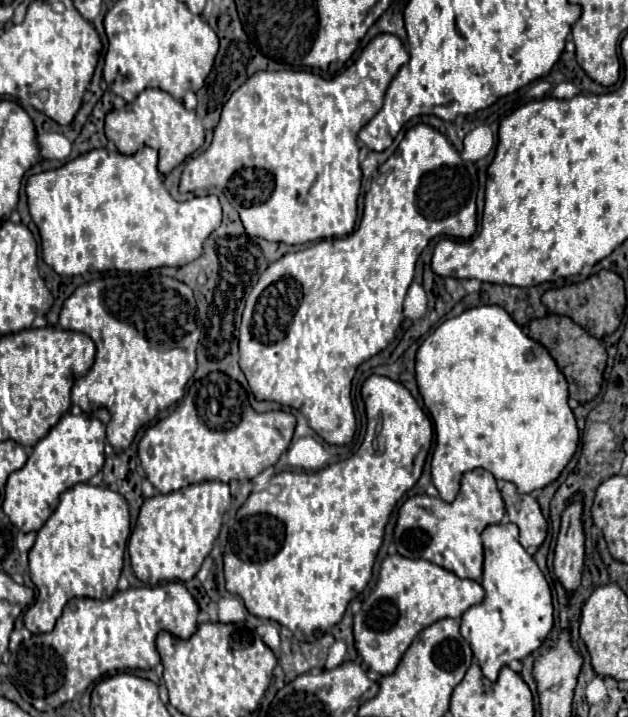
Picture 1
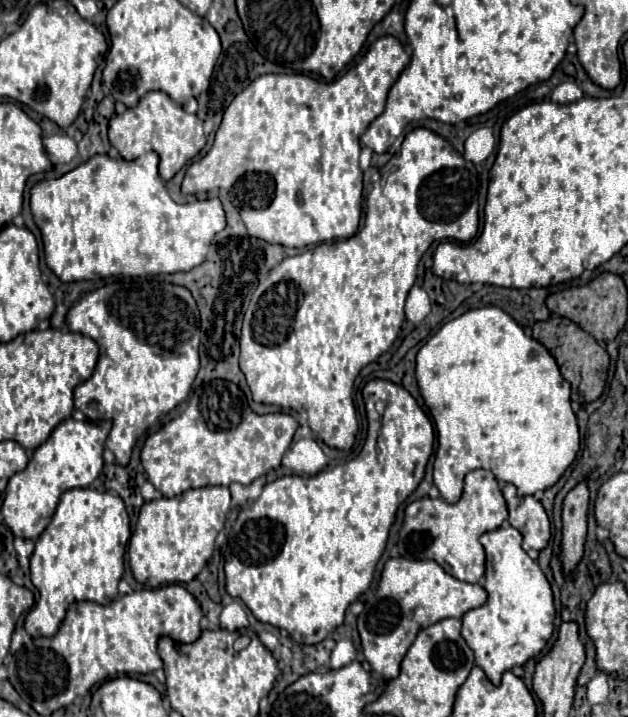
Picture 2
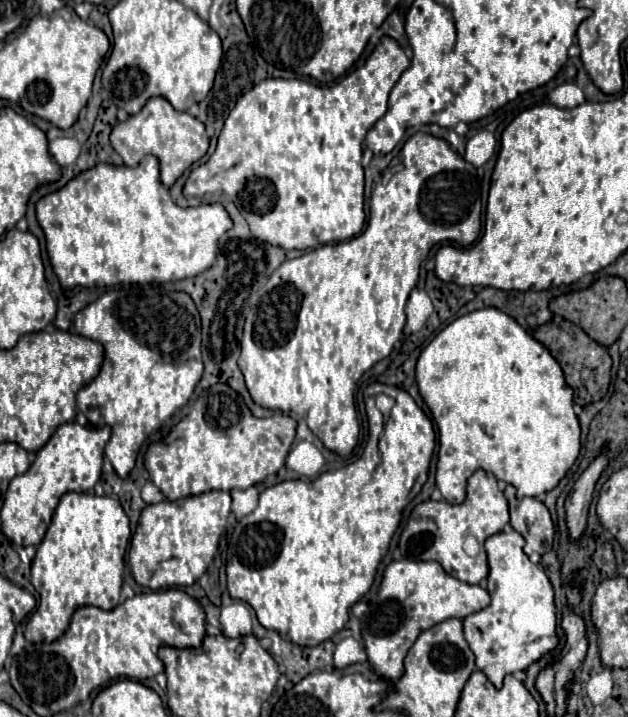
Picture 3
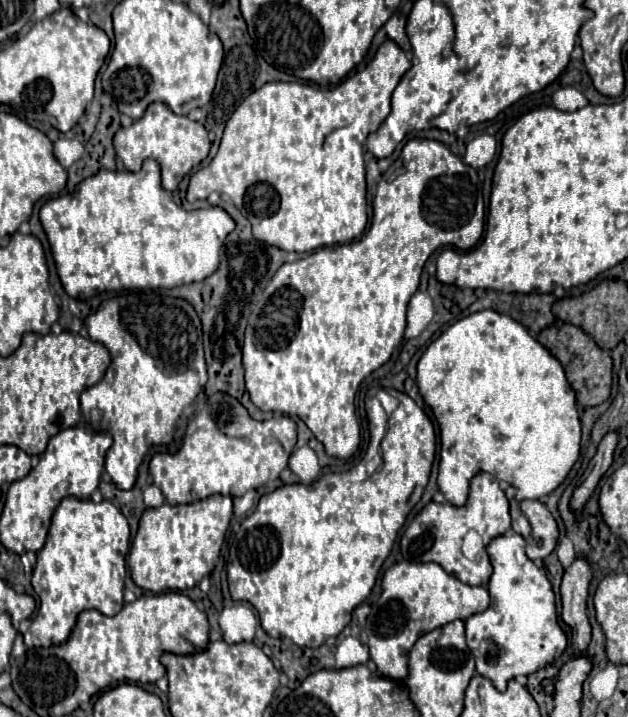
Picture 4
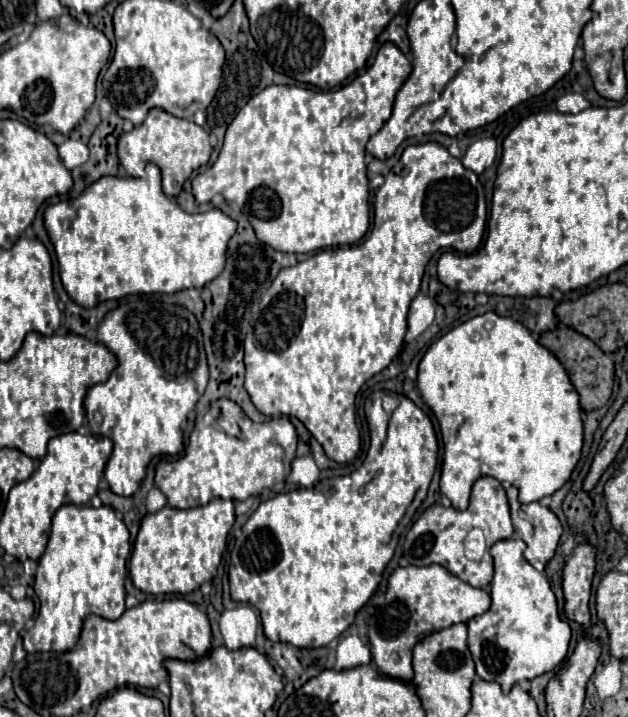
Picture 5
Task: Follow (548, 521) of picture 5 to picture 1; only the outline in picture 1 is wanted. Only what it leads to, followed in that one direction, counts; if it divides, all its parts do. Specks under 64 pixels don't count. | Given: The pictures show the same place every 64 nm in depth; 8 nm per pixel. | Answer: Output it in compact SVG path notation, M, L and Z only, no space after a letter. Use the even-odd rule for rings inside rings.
M504 488L504 500L510 514L510 520L520 530L520 544L524 548L540 546L546 538L546 520L540 512L538 502L530 494L522 494L514 498L516 494L510 488Z

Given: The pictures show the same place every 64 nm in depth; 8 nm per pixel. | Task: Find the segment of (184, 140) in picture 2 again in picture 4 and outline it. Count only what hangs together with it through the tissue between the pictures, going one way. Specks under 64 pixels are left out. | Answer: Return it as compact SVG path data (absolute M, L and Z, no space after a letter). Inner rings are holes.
M152 102L144 116L132 122L128 128L120 128L114 136L114 148L116 154L122 158L126 170L138 172L142 166L142 160L154 158L162 168L162 186L172 192L178 188L180 180L198 166L210 152L210 140L208 132L200 122L190 120L188 116L174 114L166 104Z

